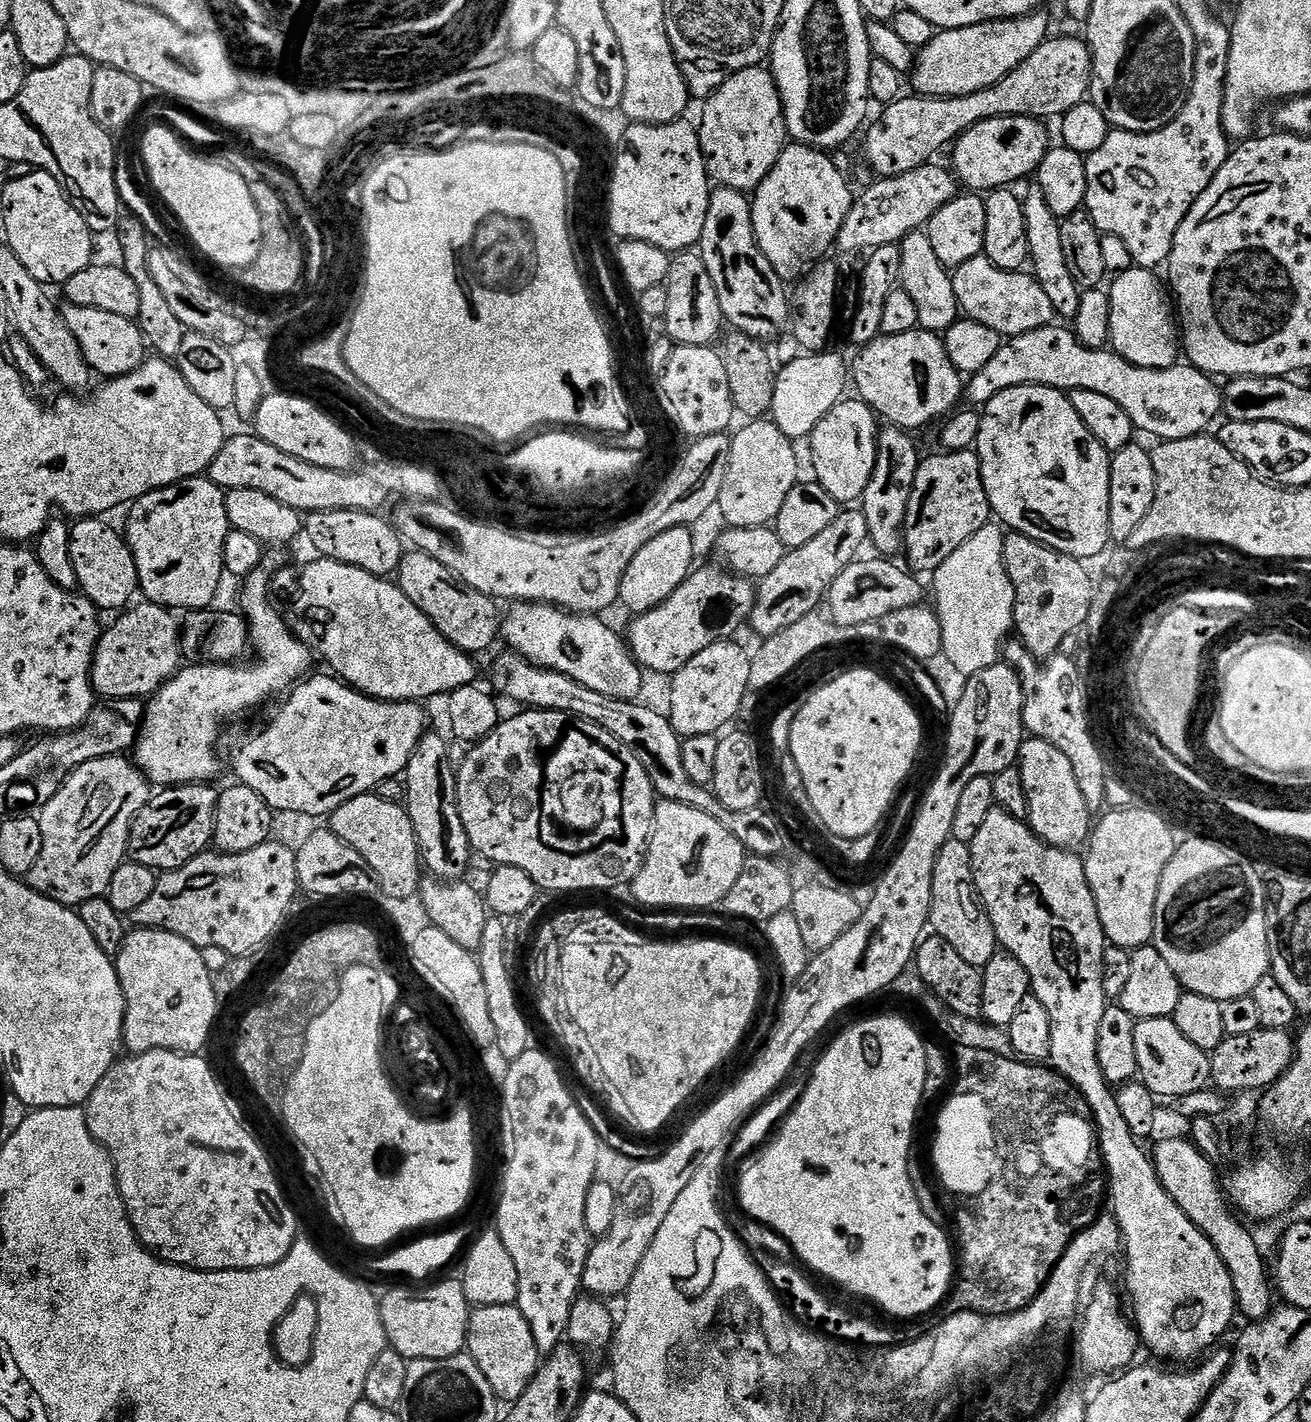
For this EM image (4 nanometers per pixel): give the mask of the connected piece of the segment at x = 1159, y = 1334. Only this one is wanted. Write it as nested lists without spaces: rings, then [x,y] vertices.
[[[989,818],[986,822],[982,822],[982,826],[978,829],[978,834],[974,834],[970,841],[972,850],[972,873],[974,874],[974,883],[976,883],[976,894],[980,898],[980,903],[984,905],[985,912],[988,913],[990,922],[996,931],[996,943],[1003,951],[1008,952],[1014,958],[1018,958],[1018,962],[1022,962],[1022,966],[1026,966],[1026,974],[1030,974],[1032,979],[1031,995],[1038,998],[1038,1002],[1042,1002],[1042,1006],[1046,1006],[1046,1010],[1050,1014],[1050,1064],[1055,1071],[1067,1078],[1072,1085],[1082,1094],[1082,1098],[1088,1103],[1090,1119],[1097,1131],[1097,1147],[1104,1158],[1108,1174],[1110,1176],[1110,1192],[1112,1194],[1112,1204],[1114,1219],[1120,1227],[1120,1233],[1123,1237],[1124,1255],[1128,1266],[1126,1268],[1126,1288],[1132,1298],[1132,1306],[1134,1314],[1132,1318],[1136,1330],[1140,1333],[1141,1343],[1154,1354],[1166,1358],[1168,1360],[1188,1360],[1194,1356],[1199,1357],[1206,1351],[1213,1349],[1218,1339],[1220,1339],[1228,1330],[1233,1318],[1236,1318],[1238,1309],[1236,1307],[1236,1295],[1234,1294],[1233,1279],[1230,1278],[1229,1268],[1226,1266],[1218,1254],[1218,1250],[1214,1249],[1214,1244],[1210,1242],[1208,1236],[1202,1234],[1200,1230],[1185,1214],[1180,1206],[1172,1198],[1162,1186],[1157,1178],[1156,1165],[1151,1158],[1144,1152],[1143,1146],[1139,1139],[1135,1137],[1130,1126],[1122,1118],[1121,1107],[1118,1106],[1118,1098],[1114,1091],[1113,1085],[1109,1084],[1102,1072],[1102,1066],[1098,1060],[1098,1032],[1102,1025],[1102,1016],[1106,1014],[1106,1010],[1110,1005],[1110,1001],[1105,996],[1102,990],[1102,954],[1106,947],[1104,939],[1104,931],[1102,930],[1102,922],[1098,918],[1098,906],[1094,894],[1088,885],[1086,878],[1086,870],[1084,869],[1084,861],[1077,855],[1075,851],[1067,848],[1056,848],[1052,844],[1048,844],[1042,837],[1037,836],[1032,831],[1031,827],[1023,820],[1014,820],[1011,818]]]

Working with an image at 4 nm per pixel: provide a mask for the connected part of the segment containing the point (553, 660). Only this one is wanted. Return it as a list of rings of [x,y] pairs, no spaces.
[[[516,602],[502,620],[502,640],[511,651],[525,656],[531,664],[582,682],[589,690],[606,694],[606,698],[636,700],[644,684],[645,673],[636,662],[627,643],[596,614],[565,612],[552,604]]]

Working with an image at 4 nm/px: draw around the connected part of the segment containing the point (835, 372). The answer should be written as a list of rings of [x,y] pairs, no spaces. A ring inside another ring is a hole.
[[[831,352],[804,354],[779,369],[776,377],[774,402],[771,417],[786,436],[798,442],[800,438],[811,437],[822,420],[839,404],[845,395],[846,368],[843,360]]]

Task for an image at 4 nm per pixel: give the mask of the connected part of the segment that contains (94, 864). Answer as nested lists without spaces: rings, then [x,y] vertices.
[[[124,756],[98,758],[75,768],[60,785],[58,794],[54,794],[54,798],[50,798],[50,802],[39,809],[42,854],[38,854],[38,862],[34,862],[34,870],[28,872],[26,882],[38,894],[70,909],[75,909],[82,902],[90,902],[90,898],[107,897],[110,881],[114,879],[114,870],[118,870],[118,866],[125,863],[128,856],[132,823],[153,795],[154,788],[148,777],[131,759]]]

